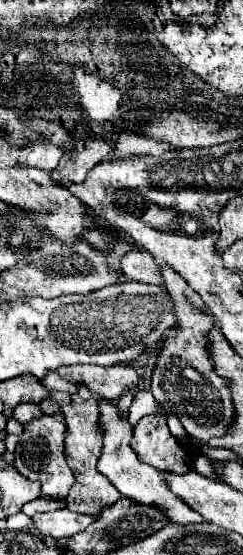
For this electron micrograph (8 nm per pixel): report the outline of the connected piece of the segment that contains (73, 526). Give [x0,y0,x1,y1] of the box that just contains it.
[34,508,98,538]

